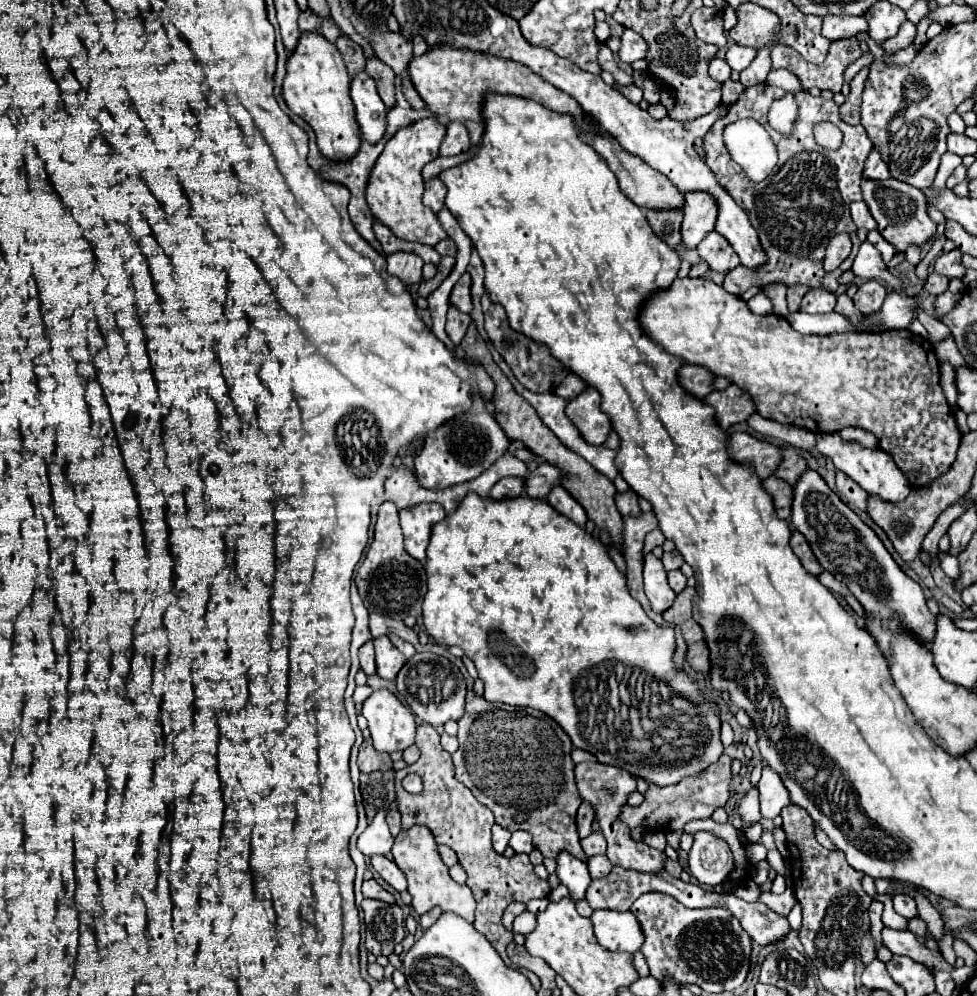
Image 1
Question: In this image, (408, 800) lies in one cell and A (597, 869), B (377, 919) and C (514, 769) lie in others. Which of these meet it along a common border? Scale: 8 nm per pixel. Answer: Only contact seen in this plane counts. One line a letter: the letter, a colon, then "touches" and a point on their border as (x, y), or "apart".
A: apart
B: apart
C: touches (470, 790)

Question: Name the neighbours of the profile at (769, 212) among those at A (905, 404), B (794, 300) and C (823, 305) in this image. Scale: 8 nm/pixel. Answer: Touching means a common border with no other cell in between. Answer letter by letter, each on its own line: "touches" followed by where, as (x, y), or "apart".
A: touches (729, 292)
B: touches (799, 284)
C: touches (823, 288)

